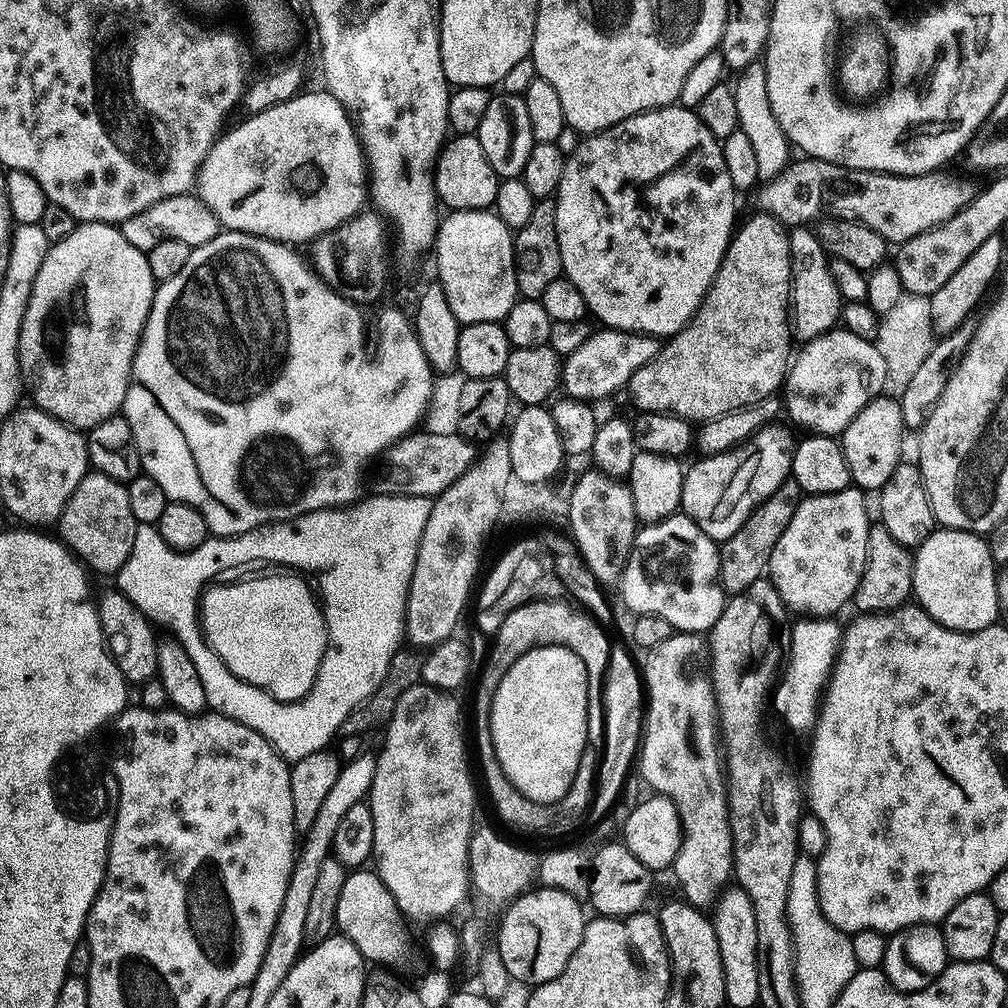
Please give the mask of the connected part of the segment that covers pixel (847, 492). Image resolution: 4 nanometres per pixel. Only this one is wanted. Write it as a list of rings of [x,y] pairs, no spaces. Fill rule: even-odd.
[[[855,486],[821,496],[808,494],[794,510],[794,518],[782,530],[782,538],[778,538],[768,563],[772,585],[791,611],[793,608],[800,612],[796,614],[826,618],[851,601],[866,566],[870,519],[864,496]]]

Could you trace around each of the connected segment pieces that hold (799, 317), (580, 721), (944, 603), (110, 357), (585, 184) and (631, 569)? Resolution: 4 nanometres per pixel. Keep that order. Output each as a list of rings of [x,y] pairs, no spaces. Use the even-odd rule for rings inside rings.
[[[808,226],[793,227],[788,238],[793,262],[790,328],[800,342],[818,339],[824,332],[835,329],[842,316],[842,297],[832,278],[829,259],[817,233],[810,229]]]
[[[553,644],[537,646],[522,654],[498,682],[493,694],[488,728],[492,731],[494,754],[510,782],[526,798],[539,804],[557,804],[570,790],[582,754],[588,747],[587,670],[578,654]]]
[[[941,527],[932,531],[923,545],[915,549],[912,591],[919,607],[942,626],[956,632],[977,632],[997,623],[1000,616],[997,575],[998,565],[992,560],[988,541],[983,535]]]
[[[80,222],[76,229],[57,244],[49,247],[46,258],[34,278],[34,286],[30,294],[30,302],[26,306],[26,314],[20,327],[20,375],[26,388],[32,391],[31,403],[42,412],[49,412],[63,424],[69,424],[77,430],[87,430],[98,426],[98,422],[106,422],[106,418],[117,415],[124,407],[128,383],[132,380],[132,363],[136,357],[136,347],[140,345],[140,335],[144,332],[146,318],[150,314],[152,299],[156,297],[158,282],[150,274],[150,262],[146,253],[138,250],[138,246],[130,246],[119,227],[99,222]]]
[[[669,106],[653,108],[650,112],[640,112],[637,116],[626,118],[614,126],[601,132],[585,135],[575,150],[567,153],[562,170],[562,182],[555,194],[556,229],[558,230],[558,250],[560,251],[560,267],[563,275],[578,290],[582,290],[582,298],[588,303],[588,311],[601,320],[605,329],[617,328],[620,332],[635,332],[653,338],[671,338],[686,327],[692,315],[700,308],[708,287],[720,269],[722,258],[732,241],[732,234],[737,227],[736,197],[738,191],[731,184],[730,173],[726,170],[721,141],[717,140],[710,130],[690,108]]]
[[[683,514],[645,523],[636,533],[632,552],[618,581],[619,588],[620,596],[632,614],[654,614],[658,618],[666,618],[666,622],[670,622],[672,629],[677,632],[707,633],[714,622],[718,622],[726,603],[726,593],[720,584],[720,550],[717,541],[711,540],[691,518]]]

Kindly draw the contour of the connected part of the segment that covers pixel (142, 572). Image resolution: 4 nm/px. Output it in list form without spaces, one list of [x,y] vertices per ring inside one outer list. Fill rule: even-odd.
[[[384,495],[388,496],[372,496],[369,500],[361,499],[351,506],[323,508],[317,512],[295,516],[293,520],[263,524],[261,528],[243,532],[240,536],[209,538],[202,542],[202,546],[192,548],[188,552],[180,552],[170,547],[155,526],[137,524],[134,550],[130,550],[130,558],[126,558],[119,572],[115,573],[115,587],[123,596],[130,598],[130,602],[134,602],[134,606],[138,606],[138,610],[142,610],[142,614],[148,617],[153,625],[161,629],[172,628],[173,634],[176,635],[175,643],[183,648],[190,662],[194,662],[194,670],[198,670],[198,678],[202,678],[206,702],[211,711],[219,712],[221,716],[229,716],[234,722],[242,722],[242,726],[250,726],[250,730],[262,734],[262,738],[266,738],[266,742],[274,746],[274,750],[283,760],[301,760],[306,758],[306,754],[325,751],[329,745],[327,743],[332,736],[334,738],[337,735],[342,722],[354,706],[374,694],[382,678],[386,678],[390,662],[401,651],[406,636],[404,620],[408,591],[422,530],[426,530],[426,518],[430,518],[432,500],[426,496]],[[259,560],[264,564],[285,564],[288,567],[285,569],[299,570],[301,573],[313,572],[320,583],[318,596],[322,601],[324,624],[327,626],[328,649],[323,654],[316,675],[316,685],[300,700],[274,700],[258,686],[239,680],[228,669],[215,647],[210,646],[209,641],[207,644],[200,633],[202,625],[198,619],[198,605],[206,585],[215,581],[215,576],[227,568],[240,568],[243,564],[256,564]]]

